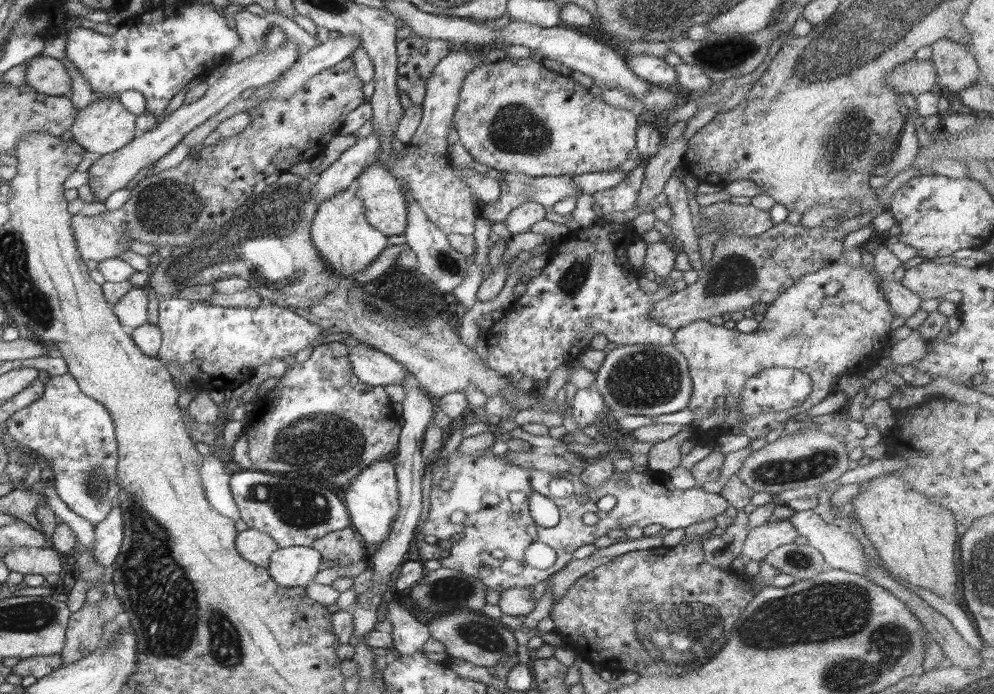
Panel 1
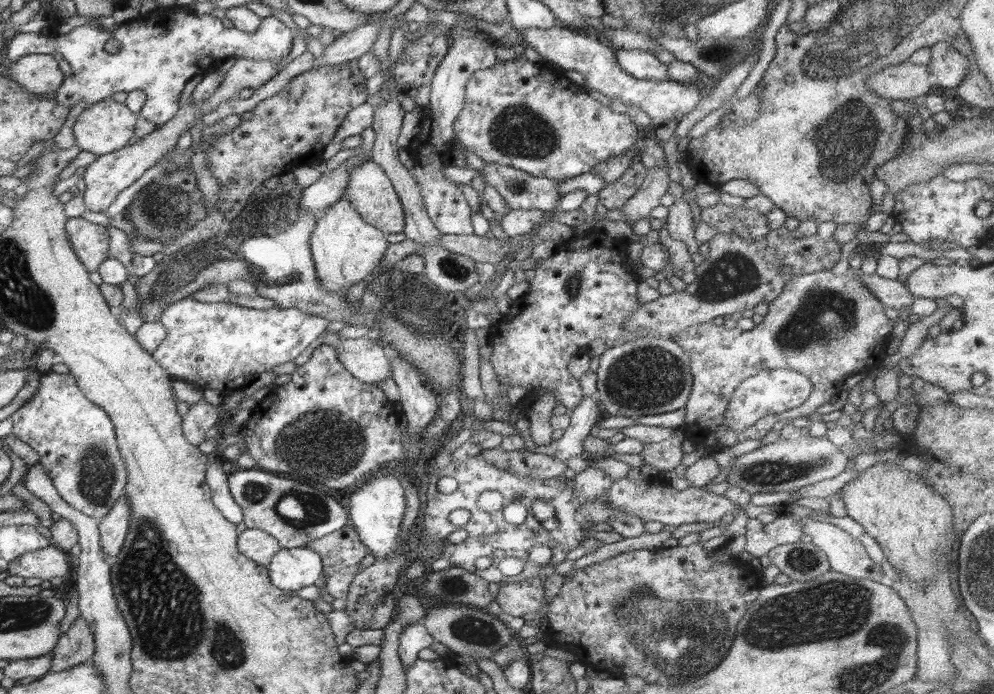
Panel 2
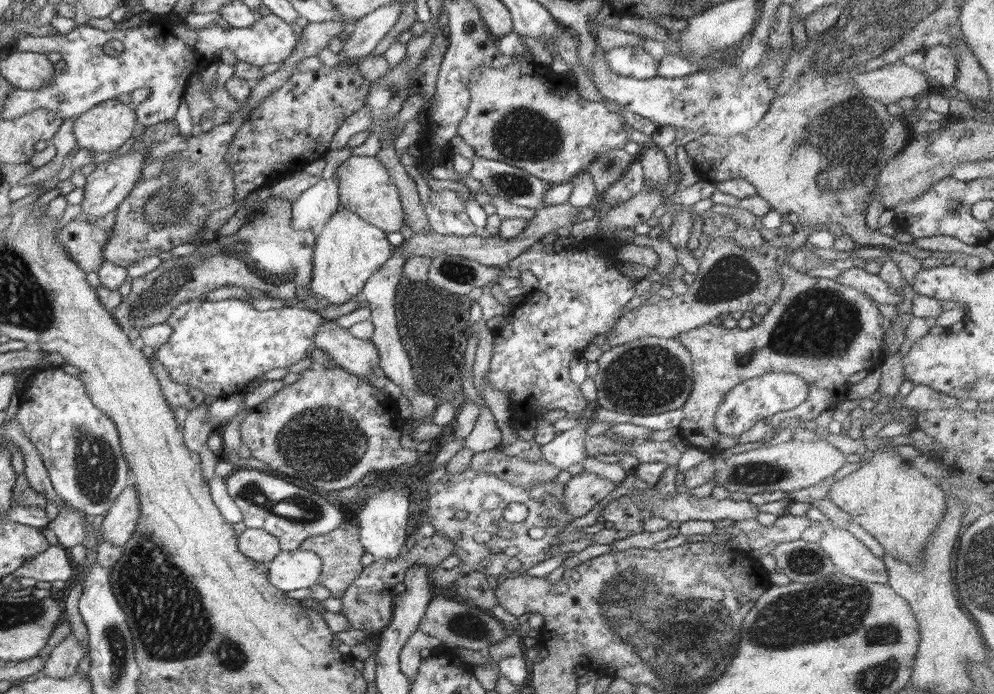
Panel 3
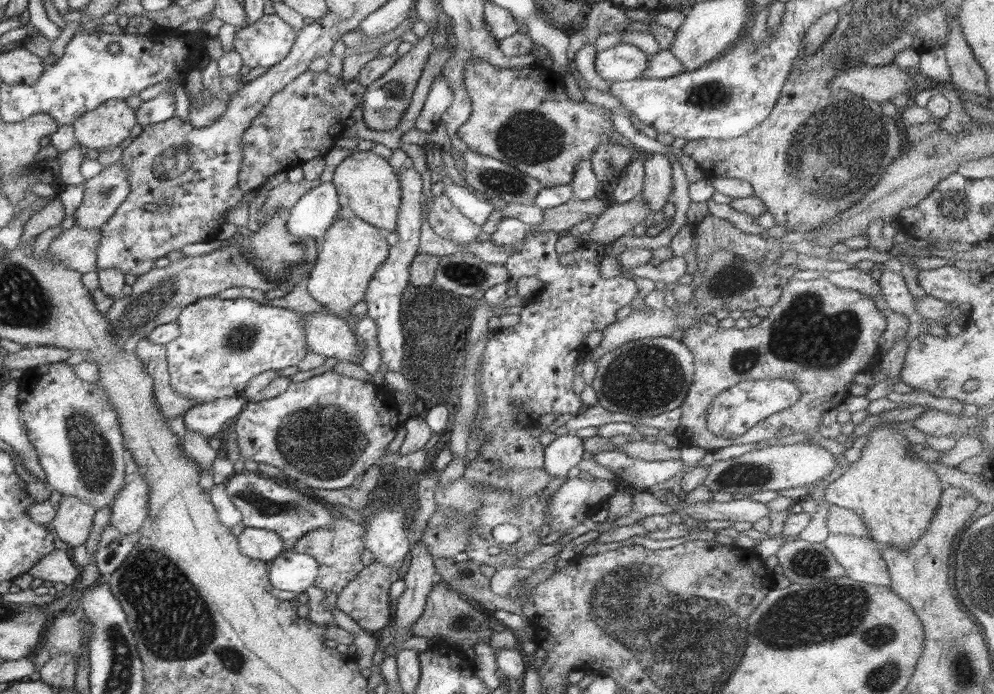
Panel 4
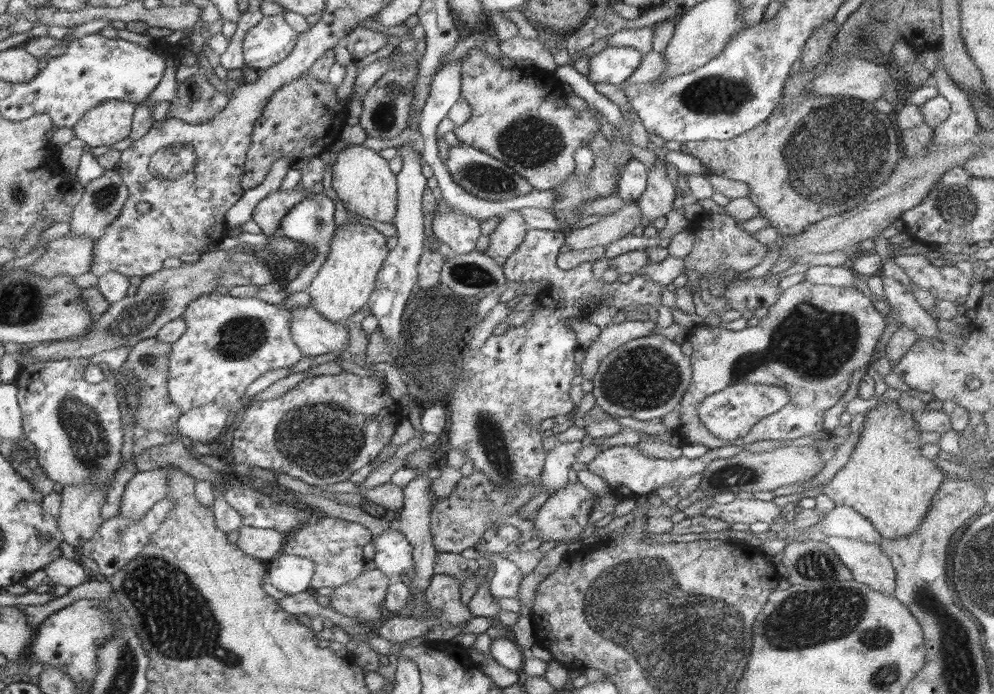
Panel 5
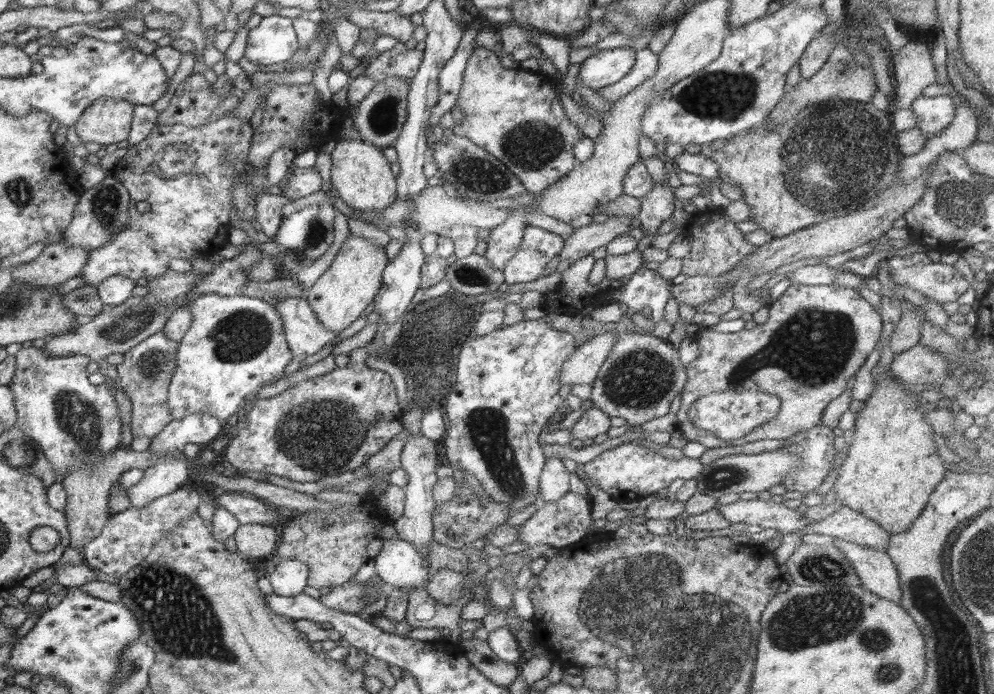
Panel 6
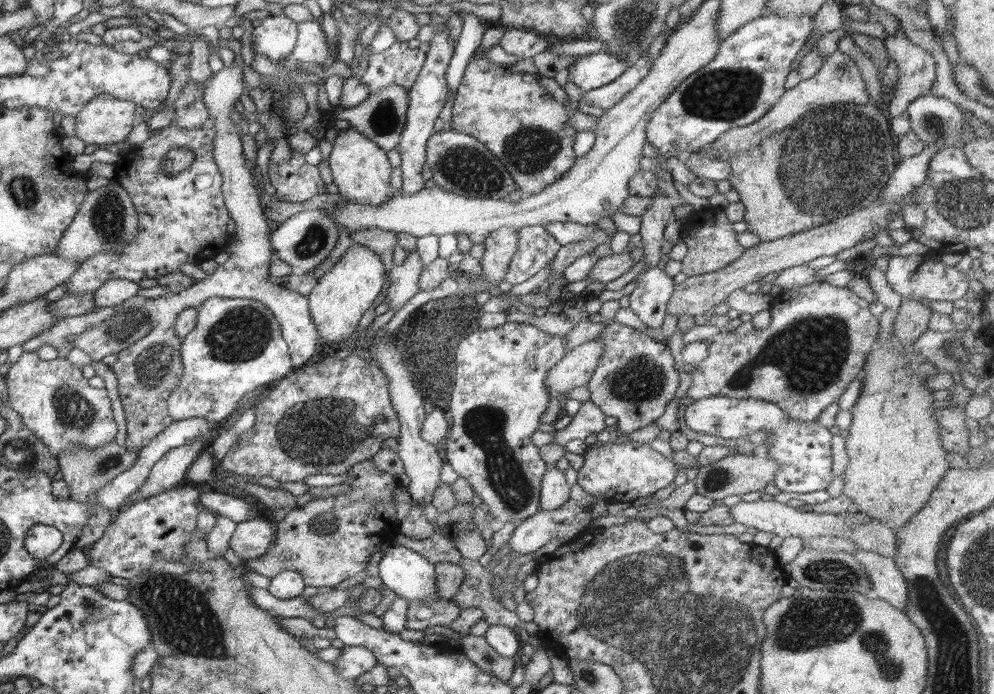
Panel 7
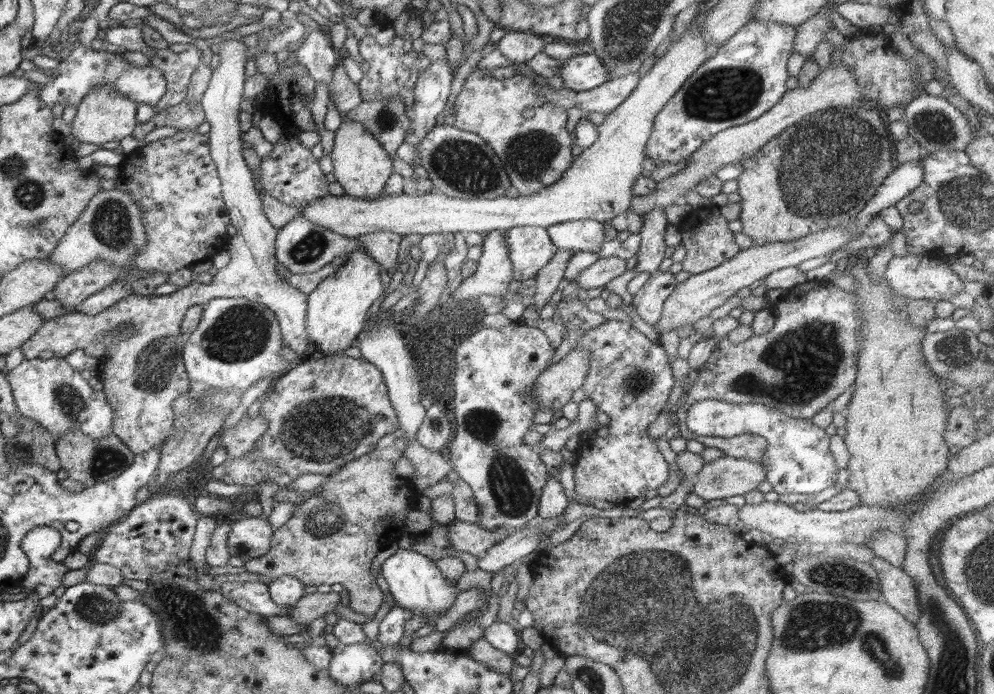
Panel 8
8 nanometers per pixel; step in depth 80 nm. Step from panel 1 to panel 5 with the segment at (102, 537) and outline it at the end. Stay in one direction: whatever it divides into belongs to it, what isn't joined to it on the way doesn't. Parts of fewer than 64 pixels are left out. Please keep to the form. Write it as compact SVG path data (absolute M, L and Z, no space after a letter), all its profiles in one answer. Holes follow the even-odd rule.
M164 467L151 471L138 471L126 484L120 505L120 516L138 520L151 506L167 495L168 478Z

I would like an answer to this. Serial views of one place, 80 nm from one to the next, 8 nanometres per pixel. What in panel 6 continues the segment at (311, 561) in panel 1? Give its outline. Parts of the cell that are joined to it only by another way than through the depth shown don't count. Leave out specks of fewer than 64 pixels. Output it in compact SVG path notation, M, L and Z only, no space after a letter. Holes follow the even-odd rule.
M290 559L281 563L267 575L274 594L278 596L296 596L303 593L308 580L309 568L301 561Z

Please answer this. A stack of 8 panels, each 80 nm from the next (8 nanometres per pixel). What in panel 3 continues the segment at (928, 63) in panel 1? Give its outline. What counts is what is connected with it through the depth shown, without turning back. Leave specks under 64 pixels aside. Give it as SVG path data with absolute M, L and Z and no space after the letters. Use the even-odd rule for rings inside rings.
M901 62L886 65L873 71L857 74L853 86L864 96L888 105L906 98L928 92L928 76L921 68L914 68Z

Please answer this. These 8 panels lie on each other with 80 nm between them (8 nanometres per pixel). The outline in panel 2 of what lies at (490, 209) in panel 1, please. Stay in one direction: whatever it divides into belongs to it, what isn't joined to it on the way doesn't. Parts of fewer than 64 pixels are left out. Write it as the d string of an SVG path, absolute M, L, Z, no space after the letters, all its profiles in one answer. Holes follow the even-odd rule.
M485 163L481 168L485 184L495 188L510 210L552 211L559 204L555 180L532 176L522 169L500 163Z

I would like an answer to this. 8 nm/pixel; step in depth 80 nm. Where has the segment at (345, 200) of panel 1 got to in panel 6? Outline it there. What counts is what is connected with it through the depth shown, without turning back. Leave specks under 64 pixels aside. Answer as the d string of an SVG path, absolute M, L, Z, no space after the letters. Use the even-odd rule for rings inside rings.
M350 232L330 268L318 278L314 286L307 289L306 299L324 329L341 333L362 316L382 287L382 271L388 265L388 260L384 247L376 247L372 241L356 237Z

